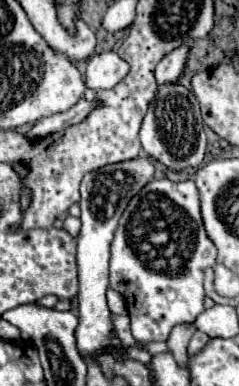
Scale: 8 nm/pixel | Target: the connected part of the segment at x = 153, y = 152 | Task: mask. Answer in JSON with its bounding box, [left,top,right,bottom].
[138,83,206,171]

